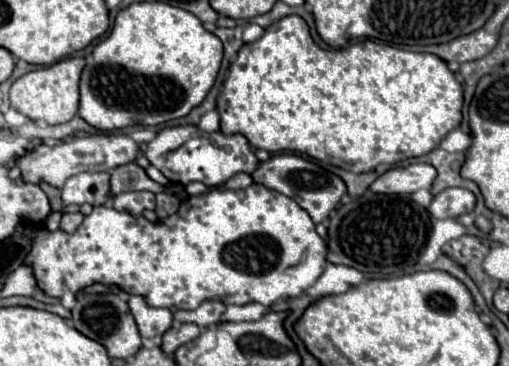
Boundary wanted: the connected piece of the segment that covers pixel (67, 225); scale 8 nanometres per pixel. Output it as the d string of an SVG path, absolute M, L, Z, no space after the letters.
M75 212L75 214L63 214L61 226L59 226L59 228L61 228L63 232L75 232L75 230L79 228L81 220L83 220L83 214L81 214L81 212Z

